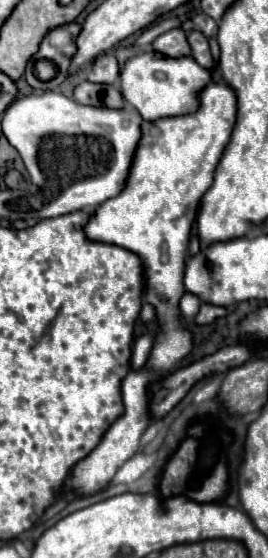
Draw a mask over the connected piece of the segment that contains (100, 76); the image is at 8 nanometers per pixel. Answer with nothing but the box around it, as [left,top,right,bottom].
[88,53,120,83]

